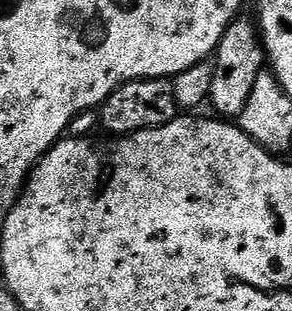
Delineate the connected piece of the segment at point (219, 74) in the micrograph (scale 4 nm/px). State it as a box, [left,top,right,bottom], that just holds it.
[209,18,268,118]

